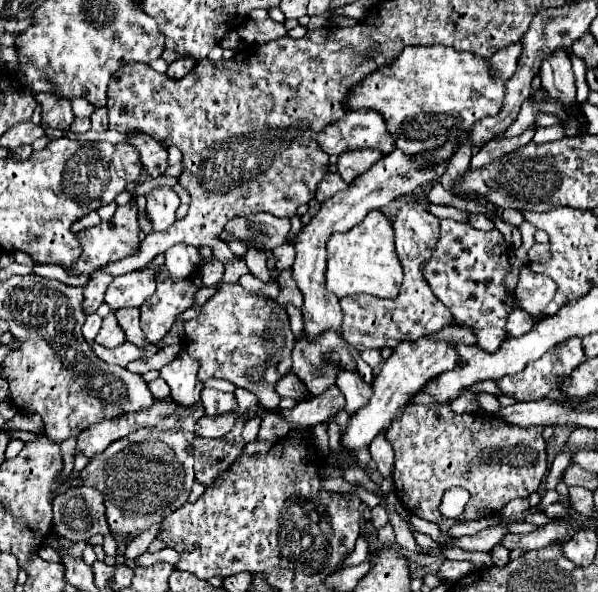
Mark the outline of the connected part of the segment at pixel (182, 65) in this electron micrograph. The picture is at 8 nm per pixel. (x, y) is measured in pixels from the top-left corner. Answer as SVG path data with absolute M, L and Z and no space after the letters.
M191 57L179 59L179 61L175 61L175 63L171 63L171 65L167 67L167 75L169 75L171 79L179 79L179 77L185 77L193 67L195 67L195 61L191 61Z

